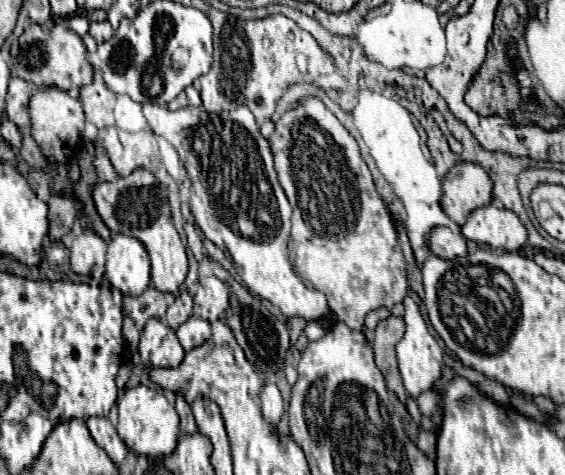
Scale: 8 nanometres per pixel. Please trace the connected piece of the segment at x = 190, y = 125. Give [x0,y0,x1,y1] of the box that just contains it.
[144,103,330,321]

